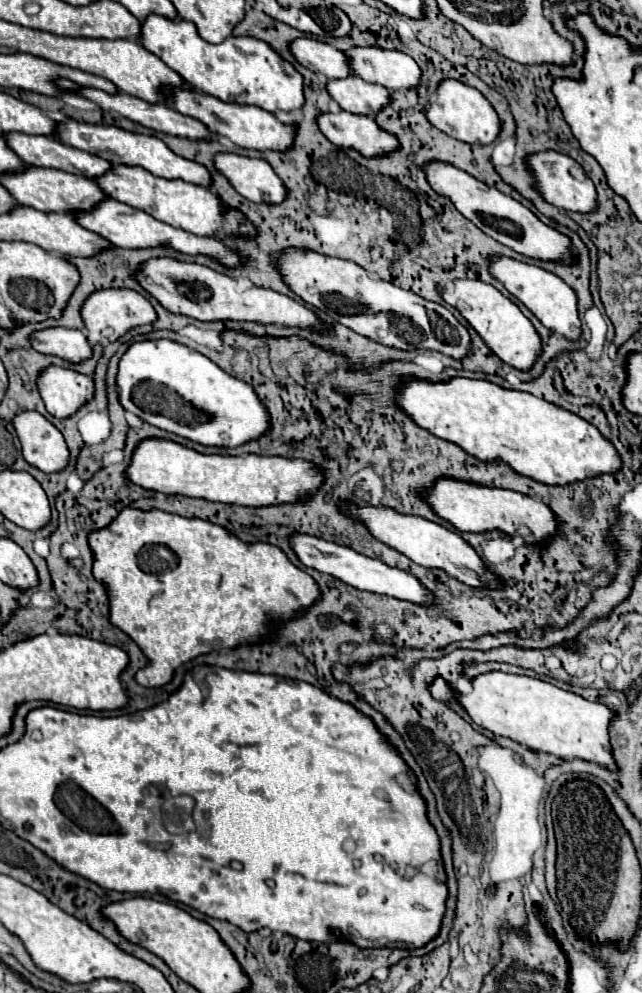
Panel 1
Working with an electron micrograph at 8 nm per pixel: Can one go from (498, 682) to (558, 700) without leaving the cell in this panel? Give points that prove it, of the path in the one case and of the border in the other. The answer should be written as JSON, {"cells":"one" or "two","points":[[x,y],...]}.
{"cells":"one","points":[[528,696]]}

